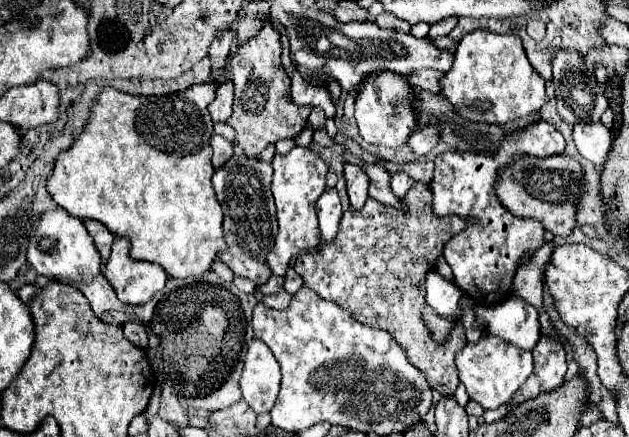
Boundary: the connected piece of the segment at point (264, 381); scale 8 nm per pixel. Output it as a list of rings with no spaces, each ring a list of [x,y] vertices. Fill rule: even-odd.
[[[252,340],[244,358],[244,370],[242,370],[242,378],[240,378],[242,398],[246,400],[246,404],[252,406],[252,410],[256,414],[270,412],[276,402],[278,388],[280,388],[280,364],[276,362],[276,358],[264,342]]]

